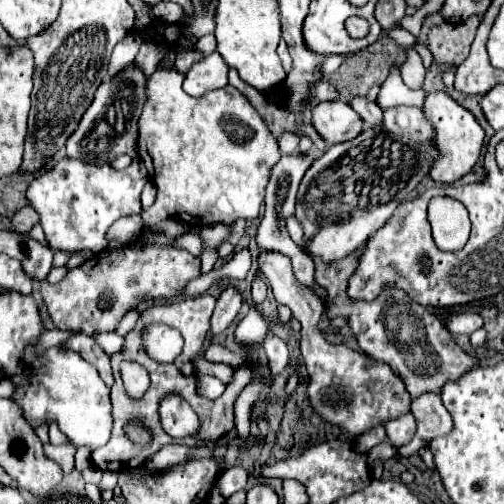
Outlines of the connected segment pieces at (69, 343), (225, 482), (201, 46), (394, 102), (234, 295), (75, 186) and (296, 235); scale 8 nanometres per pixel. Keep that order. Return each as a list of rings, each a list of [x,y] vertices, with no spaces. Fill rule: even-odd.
[[[73,335],[69,337],[65,343],[61,343],[61,347],[67,347],[75,353],[79,353],[87,363],[91,363],[101,379],[108,387],[112,387],[114,384],[113,371],[111,371],[111,361],[109,361],[109,355],[97,345],[97,341],[93,337],[87,337],[87,335]]]
[[[238,466],[226,469],[217,480],[221,494],[225,499],[229,498],[233,493],[245,489],[246,472],[239,471]]]
[[[211,33],[211,35],[205,35],[205,37],[201,37],[199,41],[197,41],[197,45],[195,45],[195,49],[197,51],[201,51],[201,53],[205,53],[205,55],[211,55],[211,53],[215,53],[215,35]]]
[[[393,69],[391,75],[387,77],[387,81],[383,83],[381,91],[379,91],[379,97],[377,97],[377,103],[381,109],[387,109],[387,107],[397,107],[397,105],[421,105],[425,101],[425,93],[423,91],[411,91],[401,75]]]
[[[229,285],[223,289],[223,293],[217,297],[217,305],[211,317],[211,333],[221,333],[231,325],[235,315],[239,313],[241,307],[241,293],[237,287]]]
[[[139,157],[123,171],[117,171],[111,165],[97,167],[63,159],[29,183],[27,199],[39,213],[41,227],[51,247],[69,253],[83,249],[99,253],[107,249],[109,241],[105,241],[105,233],[119,217],[141,213],[141,191],[147,181],[149,173]]]
[[[289,217],[289,221],[287,221],[287,229],[289,229],[289,235],[291,235],[291,239],[297,243],[297,245],[301,245],[305,239],[301,239],[303,237],[303,229],[301,229],[301,223],[295,219],[295,217]]]

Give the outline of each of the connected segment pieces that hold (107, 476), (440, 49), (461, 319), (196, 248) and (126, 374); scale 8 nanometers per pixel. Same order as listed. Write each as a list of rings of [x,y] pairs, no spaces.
[[[104,471],[102,475],[101,482],[98,485],[98,489],[100,492],[103,490],[113,490],[118,483],[118,473]]]
[[[469,19],[465,23],[441,23],[429,31],[429,51],[443,65],[459,65],[475,39],[475,31],[481,19]]]
[[[461,313],[461,315],[453,315],[451,319],[447,319],[447,329],[451,333],[471,335],[473,331],[481,327],[483,327],[483,317],[479,313]]]
[[[185,233],[184,235],[176,238],[174,245],[186,249],[192,255],[197,257],[203,249],[203,242],[199,235],[191,233]]]
[[[123,361],[121,363],[121,375],[123,375],[123,383],[129,395],[133,397],[141,397],[147,387],[149,387],[149,375],[147,371],[133,361]]]

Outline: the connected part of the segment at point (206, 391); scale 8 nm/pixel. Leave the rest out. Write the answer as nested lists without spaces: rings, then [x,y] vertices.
[[[201,375],[201,381],[197,383],[197,391],[199,391],[199,395],[203,395],[203,397],[207,397],[207,399],[217,399],[217,397],[223,395],[225,385],[223,385],[217,377]]]

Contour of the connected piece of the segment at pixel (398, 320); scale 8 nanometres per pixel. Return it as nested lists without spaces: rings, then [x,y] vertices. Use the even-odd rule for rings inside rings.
[[[361,253],[347,255],[347,259],[339,259],[339,263],[331,263],[331,267],[323,267],[319,259],[313,261],[315,261],[315,283],[321,285],[327,293],[325,309],[329,319],[345,317],[347,325],[355,333],[357,343],[365,355],[369,355],[375,361],[385,361],[397,375],[401,375],[405,379],[405,387],[411,393],[411,397],[417,397],[419,393],[427,393],[427,391],[439,393],[439,387],[443,387],[439,383],[449,381],[447,375],[459,379],[459,375],[463,375],[477,363],[477,357],[469,357],[455,345],[451,333],[443,327],[443,323],[437,317],[433,317],[433,313],[429,313],[429,309],[409,299],[409,295],[399,287],[391,287],[391,285],[383,287],[381,295],[371,303],[366,301],[350,303],[346,288],[349,277],[359,267],[359,259],[361,259],[359,255]]]

